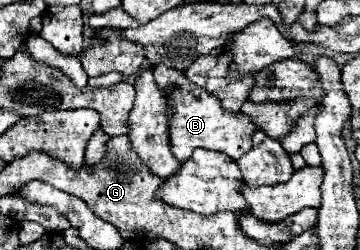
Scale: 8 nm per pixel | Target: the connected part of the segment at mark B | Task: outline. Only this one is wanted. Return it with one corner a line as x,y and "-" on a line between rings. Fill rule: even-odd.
165,64
153,66
153,76
159,88
165,92
167,104
171,108
169,116
169,144
171,152
179,162
189,160
195,148
209,148
219,150
231,156
233,160
239,160
245,152
251,148
251,134
255,130
255,124
245,114
231,114
221,108
221,102
209,94
203,88
197,88
195,84
183,80
183,72
175,68
167,68

